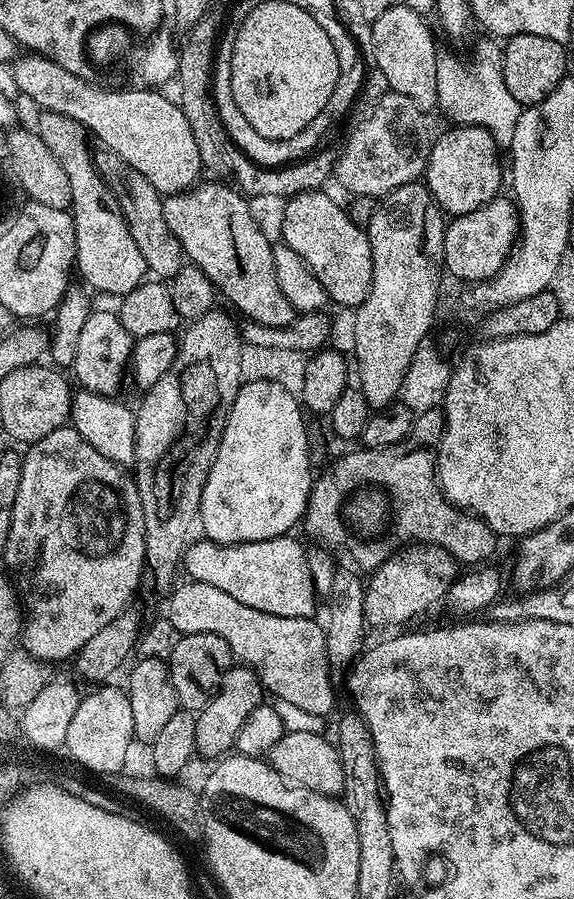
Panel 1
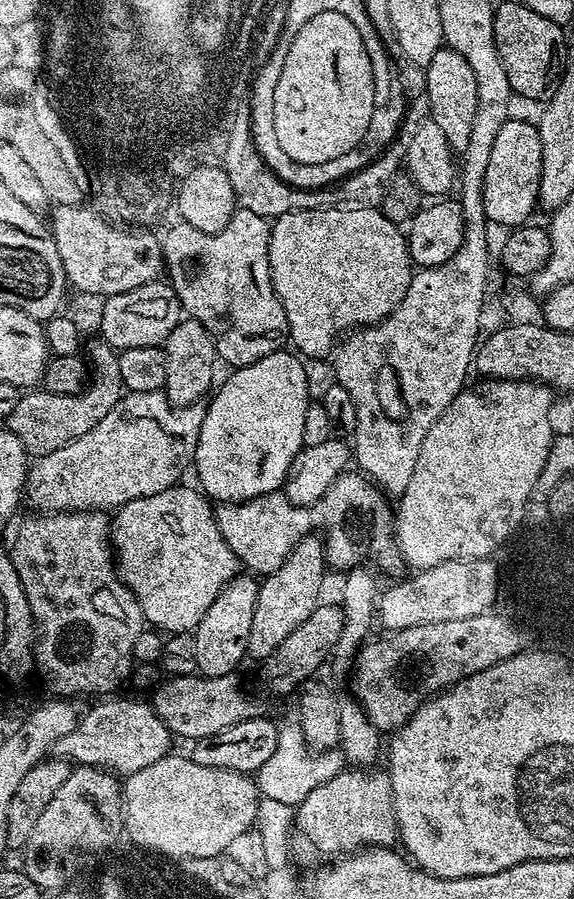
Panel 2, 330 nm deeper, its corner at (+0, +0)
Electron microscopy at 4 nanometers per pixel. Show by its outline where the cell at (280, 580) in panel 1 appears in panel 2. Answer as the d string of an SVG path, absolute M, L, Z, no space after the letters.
M177 486L150 494L150 498L134 498L134 502L126 502L115 509L110 520L110 539L120 579L134 594L145 621L164 634L188 634L195 630L202 622L202 614L210 610L210 602L218 598L220 591L242 568L234 550L226 546L222 530L218 530L216 513L209 497L193 488Z

